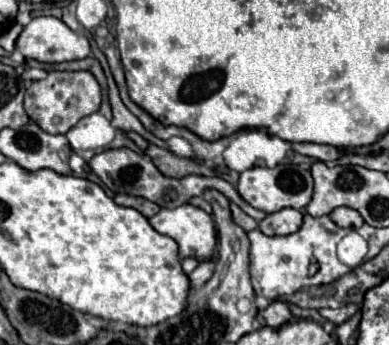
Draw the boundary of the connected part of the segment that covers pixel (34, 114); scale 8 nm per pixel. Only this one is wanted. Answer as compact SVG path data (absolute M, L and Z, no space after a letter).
M50 72L44 80L32 82L24 98L26 114L50 134L66 134L80 118L98 112L100 86L90 72Z

